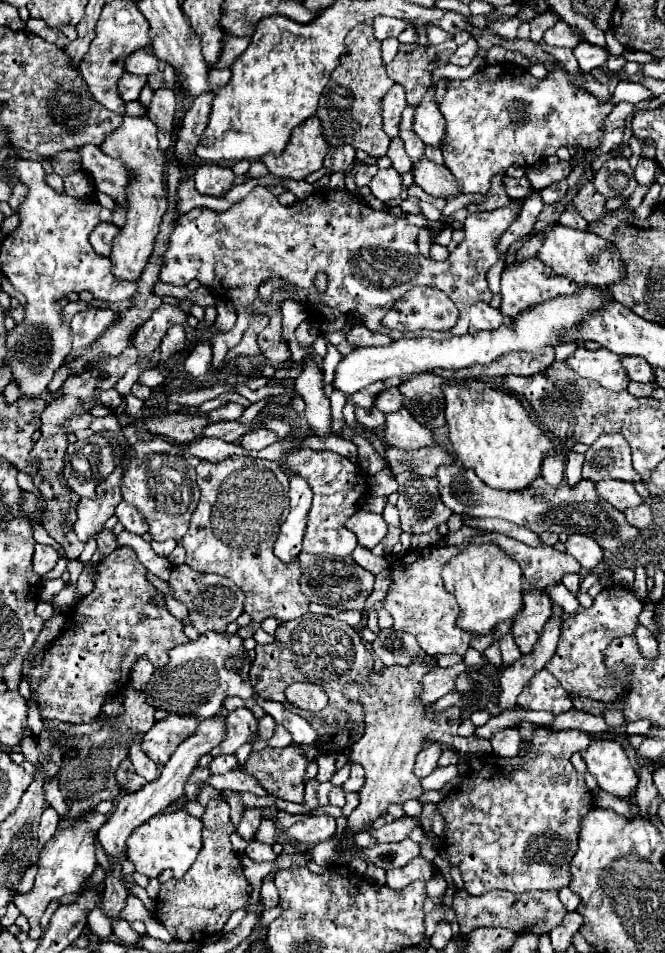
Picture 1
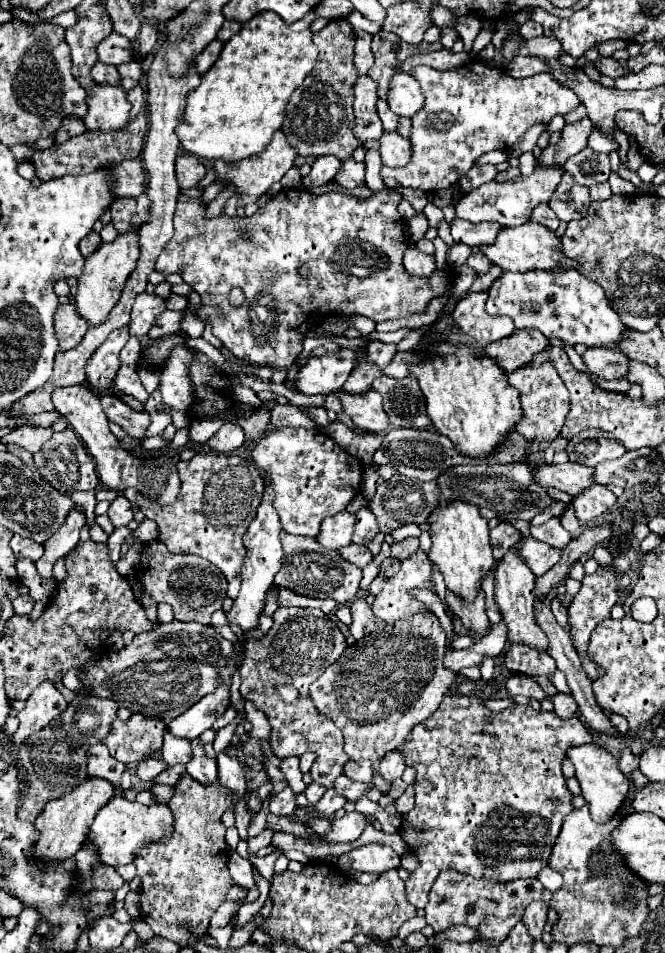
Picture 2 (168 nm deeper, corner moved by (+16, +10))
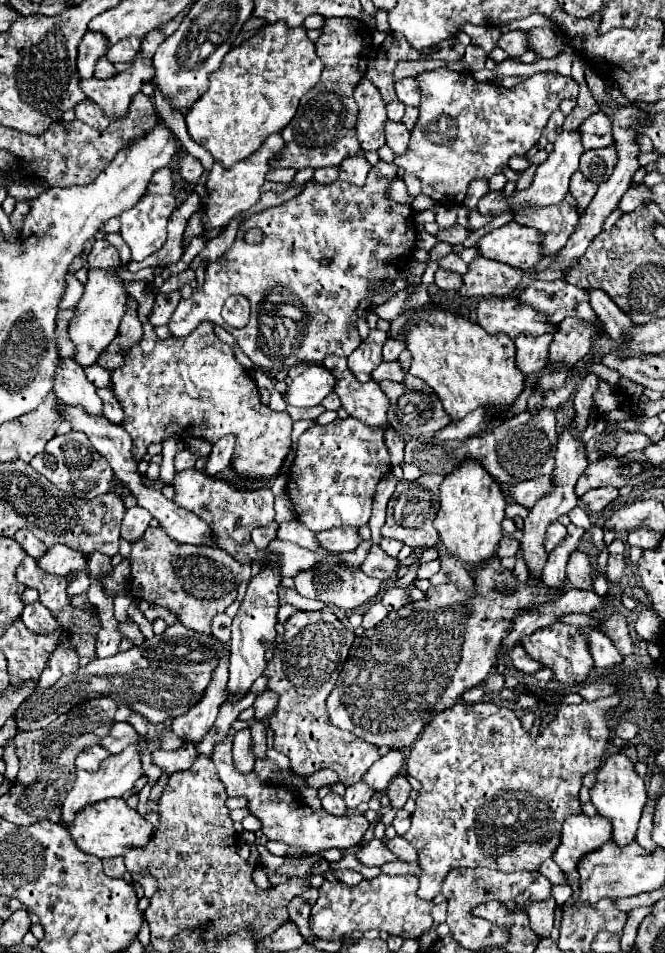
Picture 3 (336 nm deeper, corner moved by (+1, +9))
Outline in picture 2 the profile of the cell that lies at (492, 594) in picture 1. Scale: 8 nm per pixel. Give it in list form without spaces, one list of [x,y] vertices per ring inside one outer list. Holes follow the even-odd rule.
[[[450,502],[436,506],[426,520],[430,524],[432,550],[428,558],[440,568],[446,580],[446,588],[460,598],[476,598],[480,590],[480,578],[494,566],[492,548],[488,542],[488,520],[482,518],[480,508],[468,502]]]

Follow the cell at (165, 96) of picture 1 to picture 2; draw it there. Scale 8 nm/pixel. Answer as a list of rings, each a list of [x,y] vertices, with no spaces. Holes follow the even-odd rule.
[[[142,86],[132,88],[126,94],[126,100],[132,104],[130,108],[130,120],[128,126],[122,130],[114,130],[114,132],[84,132],[80,136],[74,136],[70,140],[66,140],[64,144],[58,144],[50,150],[36,150],[34,156],[30,158],[30,162],[36,168],[36,176],[40,178],[40,182],[48,182],[54,178],[62,178],[66,174],[88,174],[92,170],[98,170],[100,166],[108,166],[108,164],[118,164],[122,160],[130,160],[130,158],[138,158],[144,146],[146,132],[148,132],[148,122],[146,122],[146,100],[144,100],[144,90]]]

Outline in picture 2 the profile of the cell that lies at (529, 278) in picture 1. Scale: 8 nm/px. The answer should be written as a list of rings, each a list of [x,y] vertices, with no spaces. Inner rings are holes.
[[[532,270],[524,274],[504,272],[488,290],[486,310],[496,316],[510,316],[516,328],[536,328],[548,340],[558,338],[570,346],[610,346],[624,334],[624,324],[608,306],[600,284],[590,282],[578,270]]]

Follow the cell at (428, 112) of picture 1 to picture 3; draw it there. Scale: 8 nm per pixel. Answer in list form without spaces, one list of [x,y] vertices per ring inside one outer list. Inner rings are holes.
[[[401,79],[395,83],[395,91],[399,101],[403,101],[407,107],[419,107],[421,103],[421,91],[415,79]]]

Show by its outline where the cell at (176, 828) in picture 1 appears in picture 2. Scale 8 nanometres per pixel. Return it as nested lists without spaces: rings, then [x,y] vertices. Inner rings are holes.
[[[116,794],[98,810],[94,822],[88,828],[86,842],[90,842],[96,848],[102,864],[120,866],[120,864],[130,864],[136,856],[136,850],[140,850],[140,846],[156,842],[170,832],[172,832],[172,812],[168,812],[166,804],[144,806]]]

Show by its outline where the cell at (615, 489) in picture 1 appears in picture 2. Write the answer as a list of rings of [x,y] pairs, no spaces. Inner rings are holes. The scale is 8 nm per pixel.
[[[542,464],[532,468],[532,480],[544,490],[556,488],[566,494],[580,494],[584,488],[592,486],[592,468],[580,464]]]

